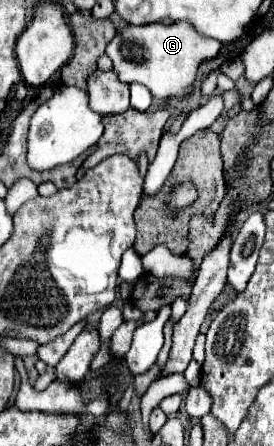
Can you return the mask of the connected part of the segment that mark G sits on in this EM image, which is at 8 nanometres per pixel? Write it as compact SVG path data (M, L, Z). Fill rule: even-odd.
M150 23L150 25L126 25L106 47L106 55L114 63L114 71L118 71L118 77L124 83L138 81L146 85L152 95L156 97L176 97L176 99L186 99L194 91L194 79L196 79L196 69L202 61L214 59L220 51L222 43L218 43L212 37L198 35L188 23L174 23L174 25L162 25L162 23ZM130 47L140 47L142 49L142 59L128 59L128 53L132 51Z

